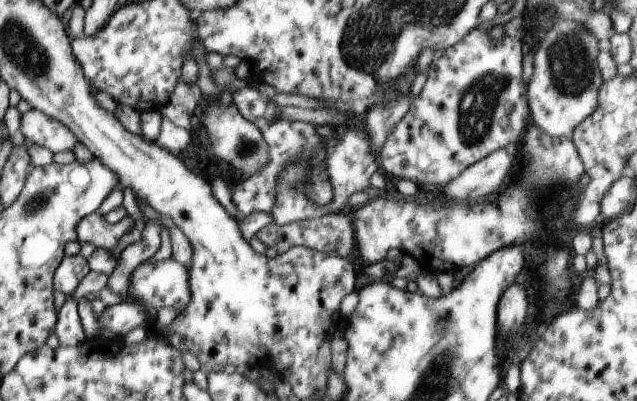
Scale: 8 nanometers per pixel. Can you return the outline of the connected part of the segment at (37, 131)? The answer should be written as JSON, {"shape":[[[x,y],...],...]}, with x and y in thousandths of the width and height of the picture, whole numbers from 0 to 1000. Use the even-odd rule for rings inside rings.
{"shape":[[[46,274],[33,289],[33,332],[55,362],[74,367],[83,382],[115,377],[124,347],[96,302],[61,274]]]}

